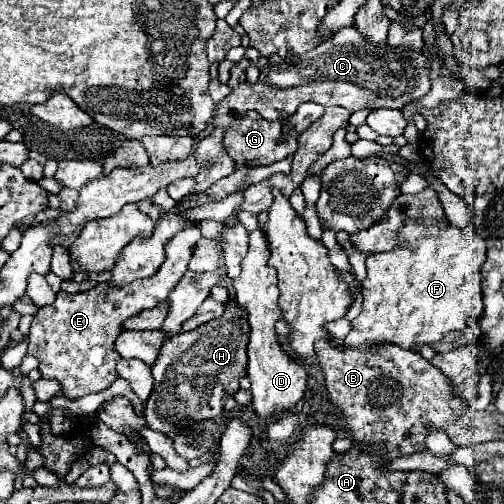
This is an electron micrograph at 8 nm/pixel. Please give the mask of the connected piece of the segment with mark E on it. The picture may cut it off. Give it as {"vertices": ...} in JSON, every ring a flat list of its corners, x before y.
{"vertices":[[198,226,178,232,166,244,166,260,162,268,146,280,120,288,112,286,112,282,102,282,92,290,78,294,60,292,54,304,40,308,32,320,28,342,28,354,40,360,40,376,46,380,58,380,64,388,64,396,70,400,108,388,118,378,116,362,120,356,114,350,114,338,118,338,124,330,124,320,140,314,142,310,150,310,168,298,170,290,174,290,176,282,184,276,198,238]]}

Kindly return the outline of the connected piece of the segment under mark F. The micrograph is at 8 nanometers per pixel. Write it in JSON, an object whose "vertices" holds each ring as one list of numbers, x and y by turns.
{"vertices":[[412,218,398,228,398,236,406,242,404,246,366,258,362,312,352,320,352,330,344,338,346,346,364,350,390,342,412,350,418,344,438,342,444,334,462,330,470,320,482,316,480,280,486,242,478,238,472,224,466,228,452,224,440,228,430,218]]}

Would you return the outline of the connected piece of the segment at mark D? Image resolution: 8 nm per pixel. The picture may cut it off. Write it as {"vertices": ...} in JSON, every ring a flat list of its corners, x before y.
{"vertices":[[262,228,250,234,250,248,248,254,242,260,242,272,238,278,234,278,234,290,236,290,236,302,244,306,248,312,248,322,250,322,250,342,248,342,248,368,246,374,252,382,250,392,254,396,252,410,260,418,272,418,282,412,288,412,290,408,296,406,298,400,304,398,306,394,306,380,308,380,308,370,306,364,296,362,290,358,276,336,274,324,282,316,280,304,278,304,278,284,276,284,276,270,268,266,268,242,262,234]]}

